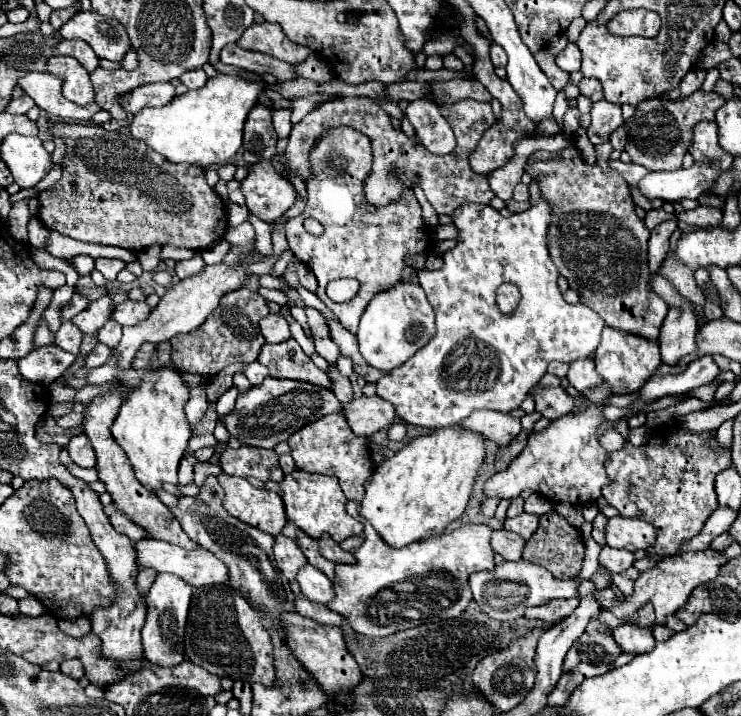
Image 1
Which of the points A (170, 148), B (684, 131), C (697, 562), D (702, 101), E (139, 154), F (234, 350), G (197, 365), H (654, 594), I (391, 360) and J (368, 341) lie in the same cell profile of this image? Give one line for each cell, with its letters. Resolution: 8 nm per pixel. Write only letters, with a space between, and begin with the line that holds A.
A
B D
C H
E
F G
I J

